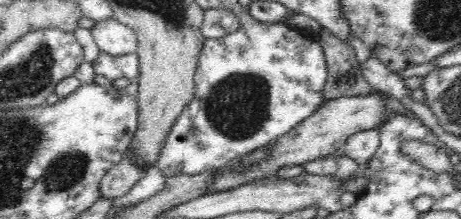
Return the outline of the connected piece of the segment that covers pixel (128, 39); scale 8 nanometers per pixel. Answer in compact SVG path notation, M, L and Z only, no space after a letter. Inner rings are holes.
M115 19L94 22L91 34L101 52L112 56L122 56L137 52L136 33Z

